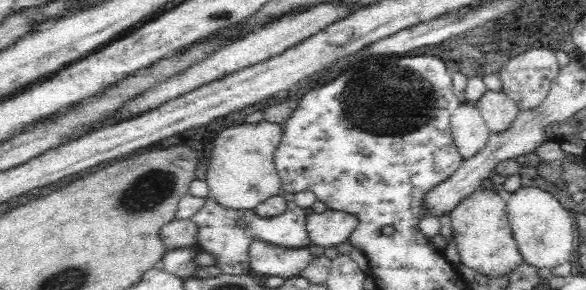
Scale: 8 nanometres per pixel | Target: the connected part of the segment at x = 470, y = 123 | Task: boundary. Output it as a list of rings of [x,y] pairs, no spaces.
[[[462,100],[450,118],[453,139],[463,159],[473,157],[485,147],[491,131],[475,104]]]

